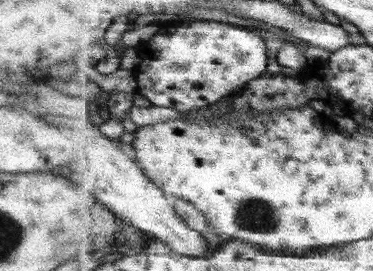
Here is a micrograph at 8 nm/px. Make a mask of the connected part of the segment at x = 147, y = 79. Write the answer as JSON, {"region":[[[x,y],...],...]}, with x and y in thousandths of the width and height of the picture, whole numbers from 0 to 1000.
{"region":[[[493,74],[477,89],[442,89],[434,96],[432,114],[421,118],[397,155],[381,162],[375,185],[381,203],[378,225],[383,225],[383,232],[373,240],[362,266],[375,317],[373,343],[397,358],[413,391],[464,395],[464,402],[475,402],[475,410],[485,410],[485,417],[528,410],[528,402],[576,387],[576,380],[587,380],[584,373],[592,373],[601,358],[619,354],[633,339],[646,339],[668,306],[716,277],[724,247],[721,181],[716,181],[716,159],[710,159],[710,144],[705,144],[700,129],[678,122],[668,103],[587,77]]]}

